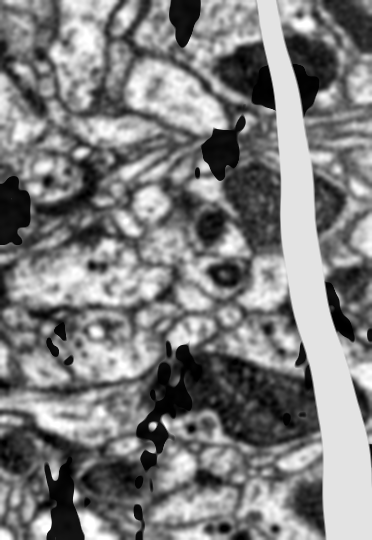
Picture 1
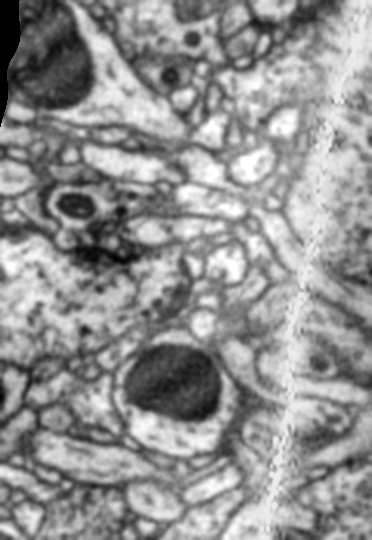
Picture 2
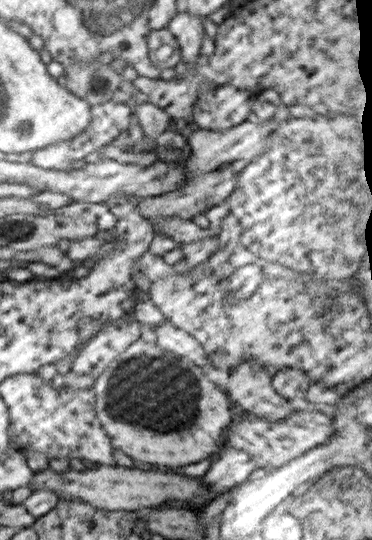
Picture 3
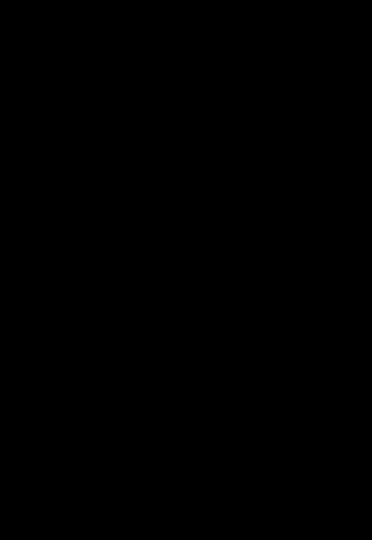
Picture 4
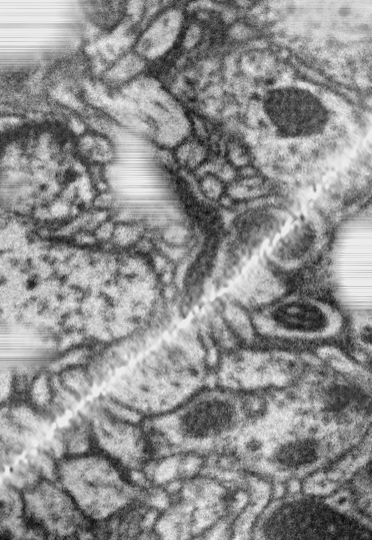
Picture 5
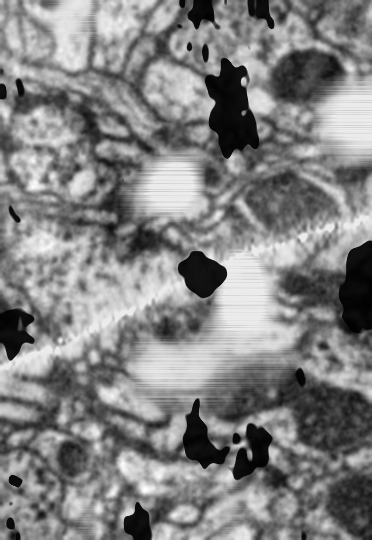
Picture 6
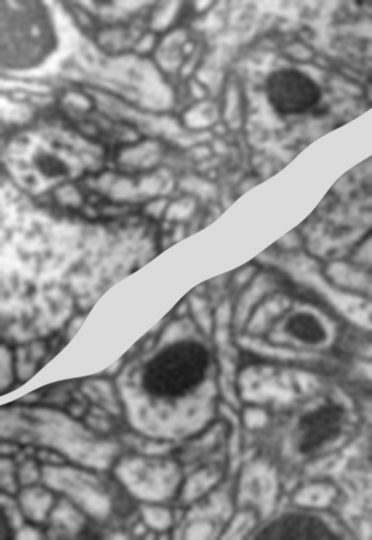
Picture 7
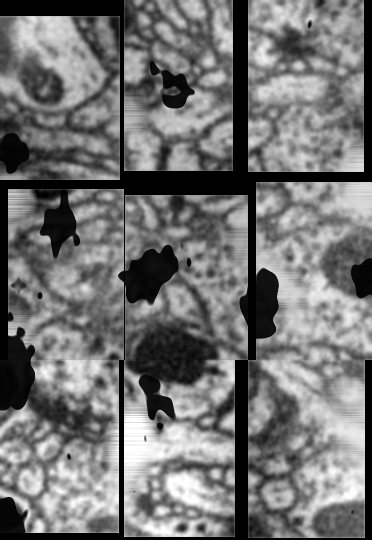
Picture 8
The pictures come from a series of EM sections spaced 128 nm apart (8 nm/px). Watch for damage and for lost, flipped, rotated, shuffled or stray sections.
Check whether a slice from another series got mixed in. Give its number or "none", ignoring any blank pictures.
none

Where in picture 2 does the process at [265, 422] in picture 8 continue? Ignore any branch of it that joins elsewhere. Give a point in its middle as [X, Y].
[210, 487]

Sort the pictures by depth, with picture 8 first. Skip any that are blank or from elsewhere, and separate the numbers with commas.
8, 3, 2, 7, 5, 6, 1

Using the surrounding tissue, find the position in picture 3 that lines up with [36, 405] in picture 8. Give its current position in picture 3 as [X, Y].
[25, 465]

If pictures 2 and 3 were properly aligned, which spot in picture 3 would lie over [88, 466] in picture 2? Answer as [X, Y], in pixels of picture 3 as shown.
[75, 489]

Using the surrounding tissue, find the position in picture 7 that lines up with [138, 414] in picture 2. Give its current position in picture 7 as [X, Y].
[150, 408]

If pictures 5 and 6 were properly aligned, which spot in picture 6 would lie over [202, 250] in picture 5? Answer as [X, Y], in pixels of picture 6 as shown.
[227, 218]

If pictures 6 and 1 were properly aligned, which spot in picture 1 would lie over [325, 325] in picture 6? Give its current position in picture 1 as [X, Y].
[270, 319]

